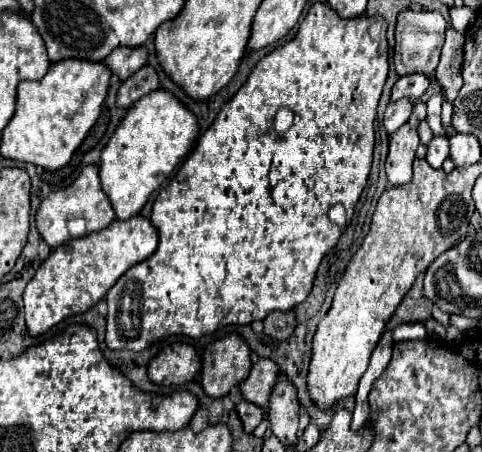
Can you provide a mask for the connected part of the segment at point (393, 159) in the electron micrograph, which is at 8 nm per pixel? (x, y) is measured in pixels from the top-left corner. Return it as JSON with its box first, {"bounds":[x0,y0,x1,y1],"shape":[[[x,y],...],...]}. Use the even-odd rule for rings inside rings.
{"bounds":[385,124,419,186],"shape":[[[409,124],[401,126],[389,138],[389,154],[385,160],[385,174],[389,186],[403,186],[411,182],[411,164],[415,160],[415,150],[419,146],[417,130]]]}

